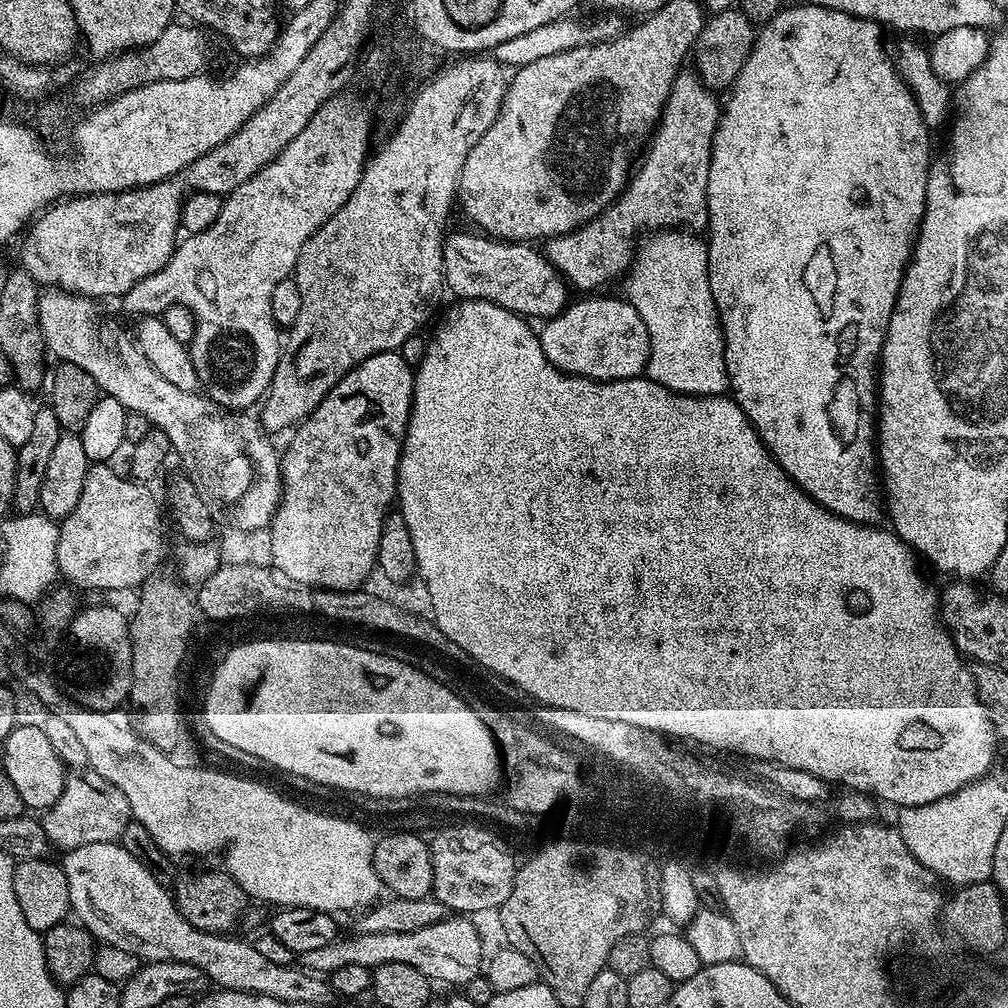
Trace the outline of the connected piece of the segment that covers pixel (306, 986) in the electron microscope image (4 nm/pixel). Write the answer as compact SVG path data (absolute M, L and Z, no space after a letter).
M90 842L86 846L67 849L63 856L62 867L69 887L71 915L87 928L90 935L101 945L109 944L120 952L141 956L141 961L144 962L173 960L198 966L198 970L205 972L213 985L230 992L252 992L256 996L278 998L282 1002L298 1002L302 1006L328 1004L334 1000L332 986L327 979L300 966L278 966L278 962L269 962L263 954L258 954L255 943L248 941L247 944L244 940L235 940L235 935L203 932L195 928L181 914L173 893L161 886L150 869L138 858L134 858L134 854L124 849L123 843Z

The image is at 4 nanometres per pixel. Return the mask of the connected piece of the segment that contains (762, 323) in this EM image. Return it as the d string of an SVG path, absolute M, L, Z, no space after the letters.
M800 2L797 8L781 7L780 13L763 25L756 33L756 41L752 43L750 54L727 93L728 101L722 104L720 121L714 134L712 143L712 157L710 158L710 178L708 179L708 226L706 229L706 243L708 246L708 277L710 278L710 290L714 294L716 309L720 315L720 329L724 331L724 353L726 354L726 366L728 367L728 382L730 395L748 415L749 422L756 428L762 443L768 446L776 462L784 467L784 472L802 489L811 500L816 500L823 508L830 510L835 516L844 520L852 520L855 524L875 525L879 516L882 516L882 476L878 471L878 428L874 423L874 417L878 412L878 365L880 351L884 345L884 332L890 322L890 314L896 305L898 290L902 286L904 272L908 268L908 262L912 258L912 249L916 247L916 236L920 232L920 223L924 221L926 210L926 182L928 170L932 166L934 151L932 152L932 140L928 123L922 118L918 110L918 102L914 94L906 86L906 82L896 72L896 65L884 53L880 45L881 25L872 20L863 20L857 16L851 16L838 10L830 10L822 6L810 6L807 2Z

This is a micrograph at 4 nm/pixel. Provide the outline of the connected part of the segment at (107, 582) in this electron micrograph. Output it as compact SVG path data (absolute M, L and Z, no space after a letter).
M96 462L89 467L86 474L86 482L82 486L82 494L78 498L78 504L74 506L74 510L70 515L65 516L63 520L59 521L60 537L58 538L56 571L63 579L65 576L69 580L65 581L76 590L81 590L80 588L101 588L104 592L120 592L123 588L139 589L140 585L157 571L156 567L160 564L160 555L164 552L164 524L160 521L160 508L156 505L156 500L152 497L151 490L148 489L149 485L144 482L137 482L127 475L125 475L126 477L119 476L114 469L108 467L112 466L104 462Z

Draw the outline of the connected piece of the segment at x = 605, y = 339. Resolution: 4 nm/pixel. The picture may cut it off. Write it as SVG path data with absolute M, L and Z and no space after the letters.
M588 294L552 319L543 321L539 329L540 345L546 358L559 372L569 372L572 376L585 376L591 380L629 380L635 376L644 376L650 358L650 334L646 322L638 315L638 310L627 299L608 294Z

